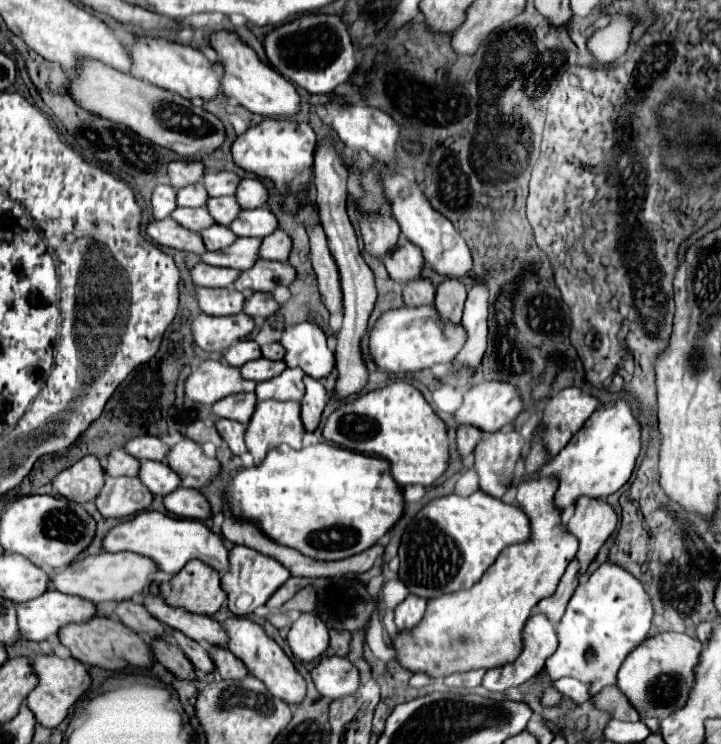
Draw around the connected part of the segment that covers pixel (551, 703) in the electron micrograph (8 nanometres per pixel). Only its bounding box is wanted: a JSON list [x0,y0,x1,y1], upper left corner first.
[540,688,564,708]

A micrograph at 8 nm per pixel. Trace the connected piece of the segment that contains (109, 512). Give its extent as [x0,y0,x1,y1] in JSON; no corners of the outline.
[94,476,152,518]

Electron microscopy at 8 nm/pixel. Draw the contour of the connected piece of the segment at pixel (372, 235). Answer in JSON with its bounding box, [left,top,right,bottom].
[360,216,400,260]

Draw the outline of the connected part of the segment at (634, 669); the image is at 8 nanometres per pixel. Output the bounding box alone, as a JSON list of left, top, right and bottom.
[616,632,702,718]

